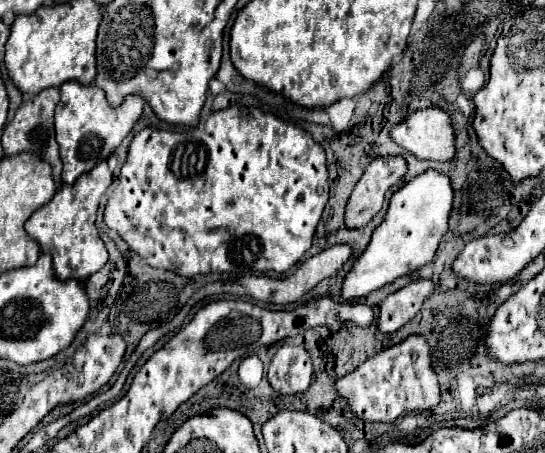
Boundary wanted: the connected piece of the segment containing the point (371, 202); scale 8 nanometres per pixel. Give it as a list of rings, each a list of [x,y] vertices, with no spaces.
[[[380,156],[370,162],[352,190],[346,204],[344,224],[348,228],[366,226],[382,208],[386,190],[406,174],[406,160],[402,156]]]

